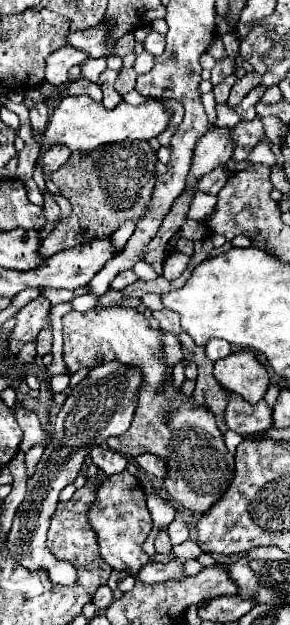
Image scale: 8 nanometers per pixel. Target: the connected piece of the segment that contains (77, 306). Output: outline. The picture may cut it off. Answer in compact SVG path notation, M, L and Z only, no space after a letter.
M87 293L85 295L75 297L72 301L72 307L74 310L79 312L85 312L89 309L95 308L100 297L93 293Z

